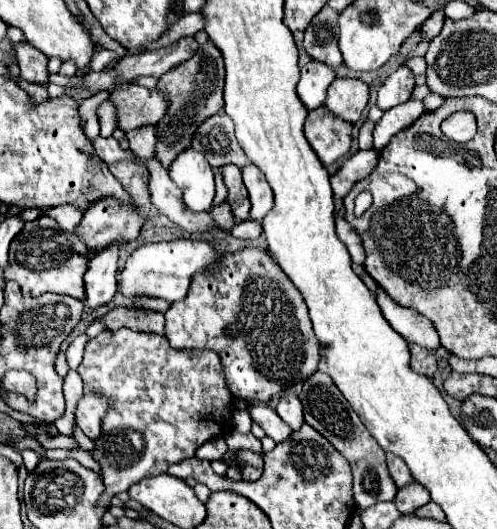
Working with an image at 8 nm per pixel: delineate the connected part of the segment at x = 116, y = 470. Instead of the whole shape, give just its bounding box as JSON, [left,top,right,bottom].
[78,329,234,505]

